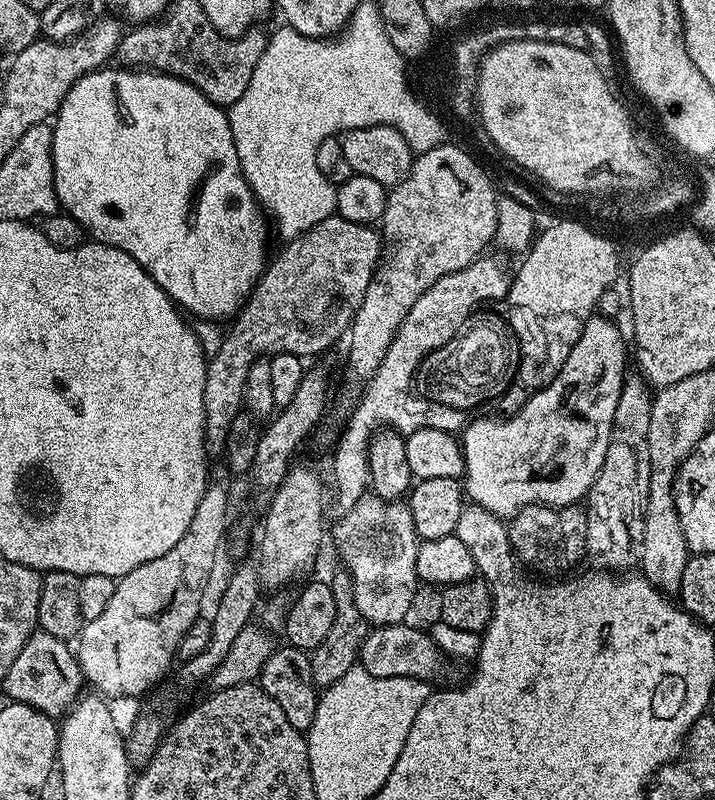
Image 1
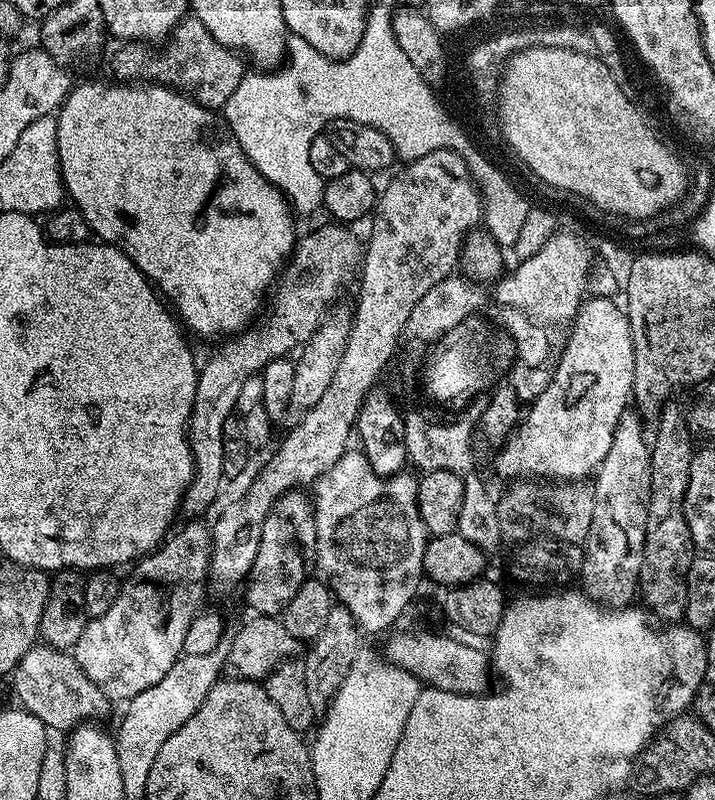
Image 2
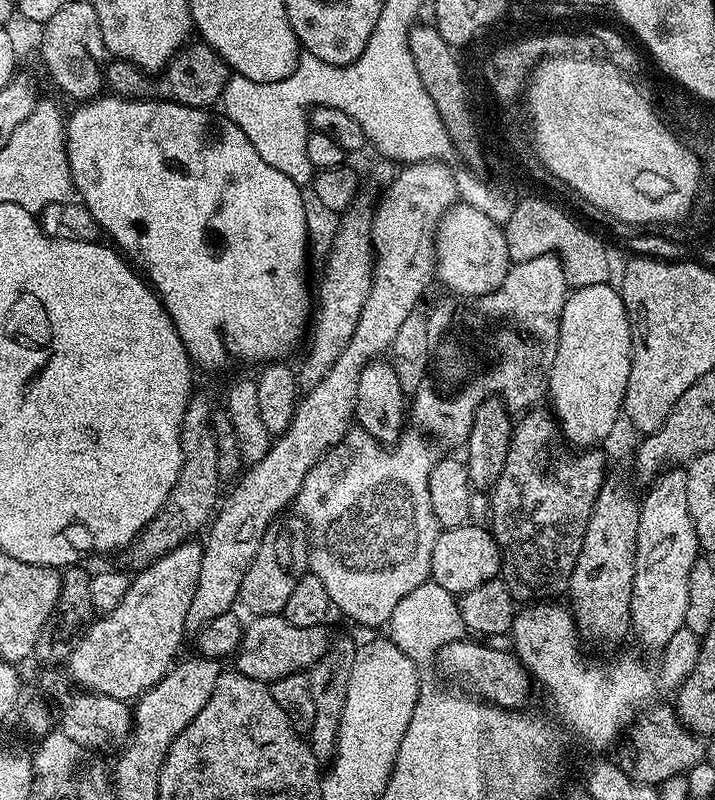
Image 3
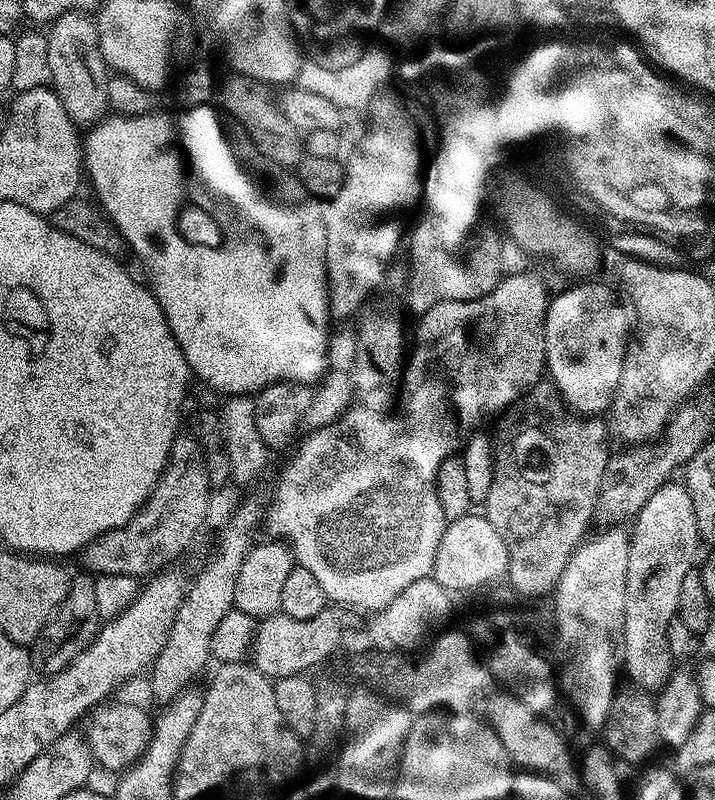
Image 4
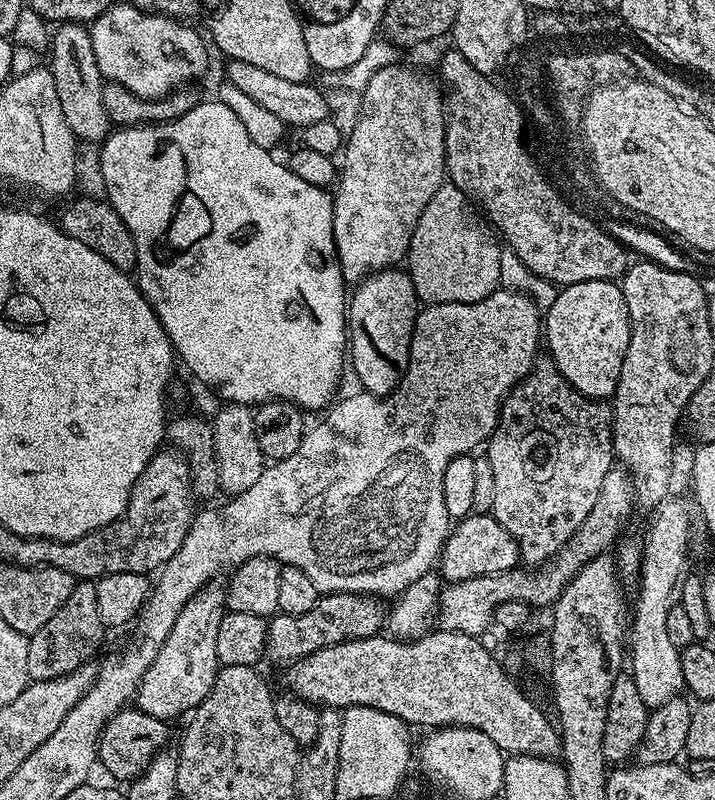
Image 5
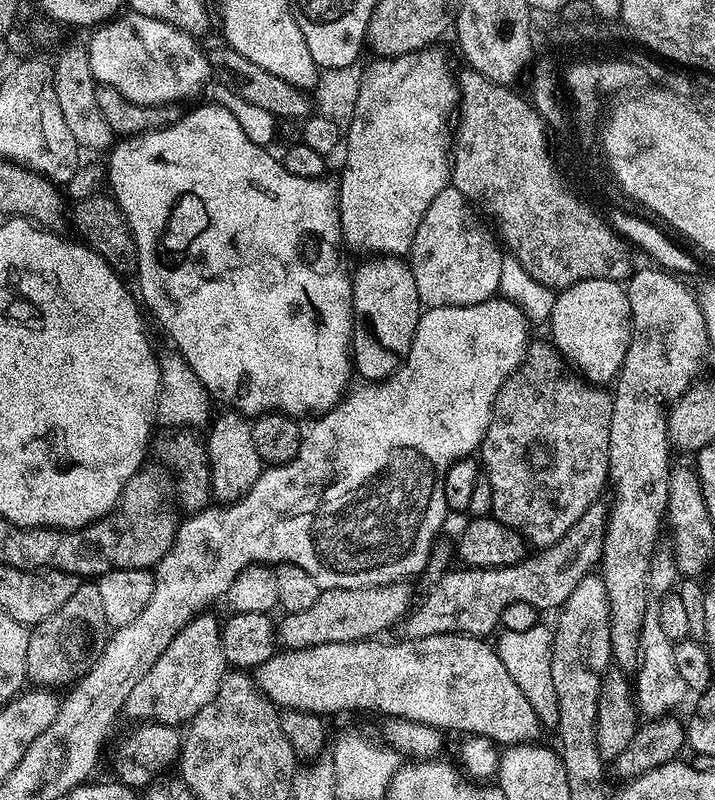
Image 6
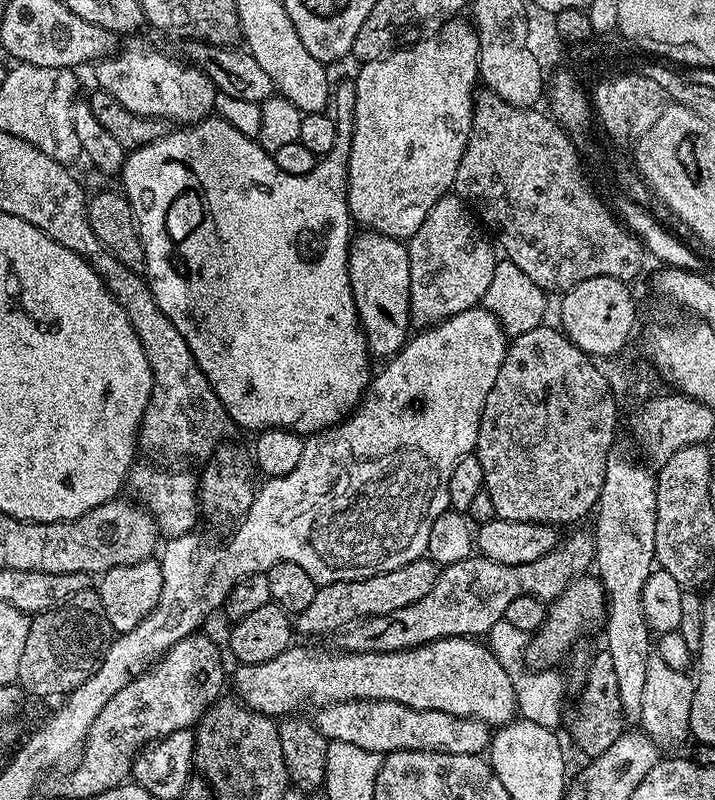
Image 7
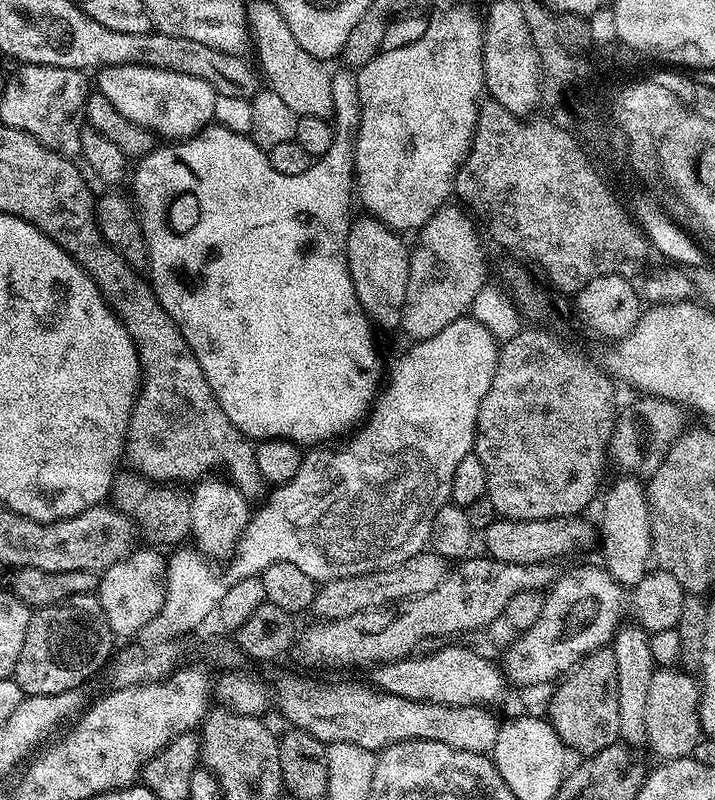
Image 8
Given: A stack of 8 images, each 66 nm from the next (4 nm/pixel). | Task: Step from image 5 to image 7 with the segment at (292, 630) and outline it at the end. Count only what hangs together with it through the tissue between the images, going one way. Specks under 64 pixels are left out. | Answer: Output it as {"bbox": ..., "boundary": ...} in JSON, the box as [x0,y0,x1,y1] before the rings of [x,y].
{"bbox":[295,558,437,636],"boundary":[[[421,558],[406,566],[398,566],[398,570],[390,570],[386,574],[378,574],[365,580],[319,585],[310,606],[306,606],[306,610],[295,617],[295,631],[304,636],[324,636],[327,632],[339,633],[349,624],[367,620],[369,616],[391,616],[394,610],[402,610],[418,602],[418,598],[426,598],[437,575],[437,563],[429,558]]]}

